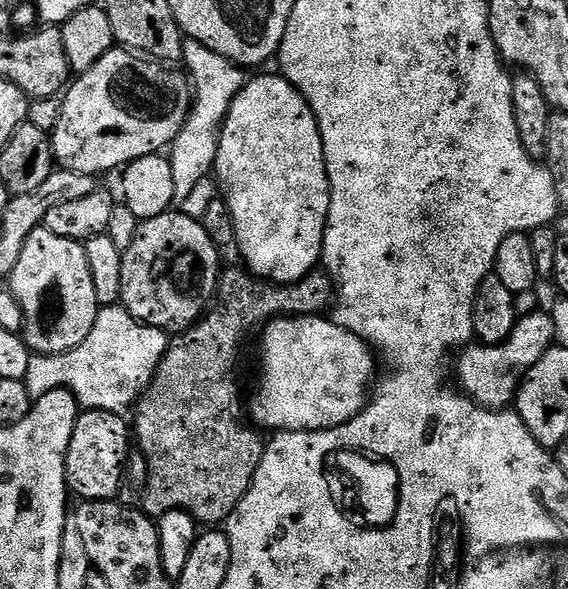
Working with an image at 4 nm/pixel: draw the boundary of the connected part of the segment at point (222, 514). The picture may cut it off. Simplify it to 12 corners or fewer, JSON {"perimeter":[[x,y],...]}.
{"perimeter":[[221,271],[134,405],[142,508],[220,526],[266,443],[240,421],[240,339],[318,316],[332,279]]}

